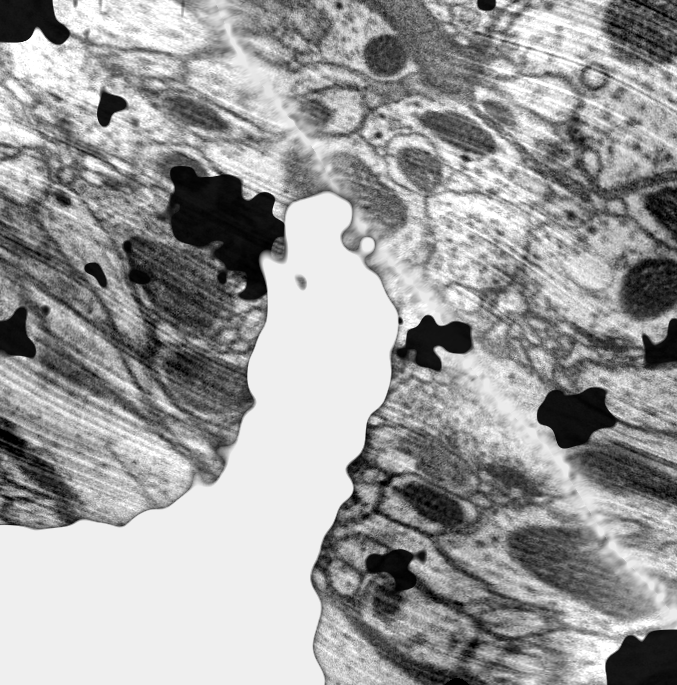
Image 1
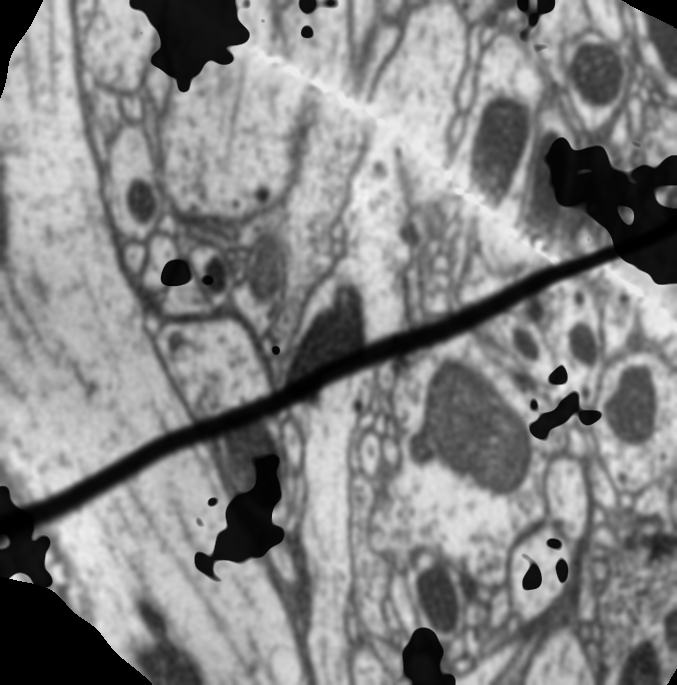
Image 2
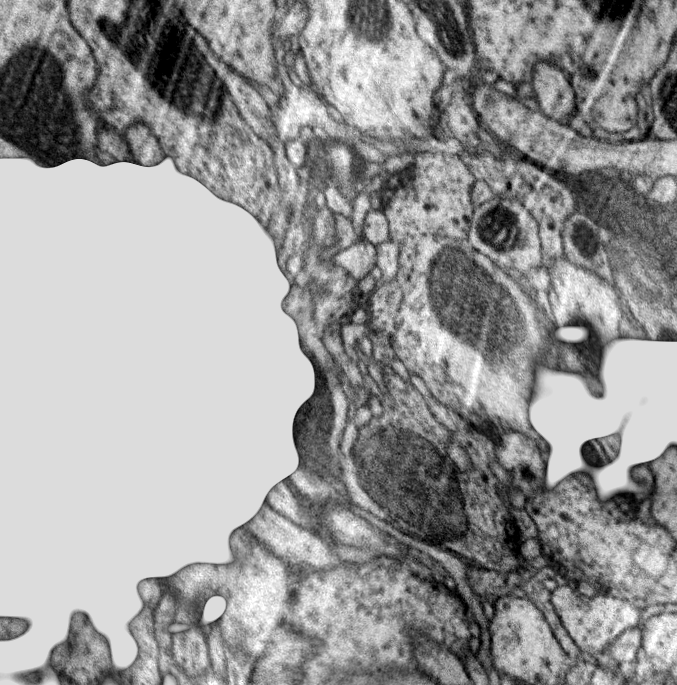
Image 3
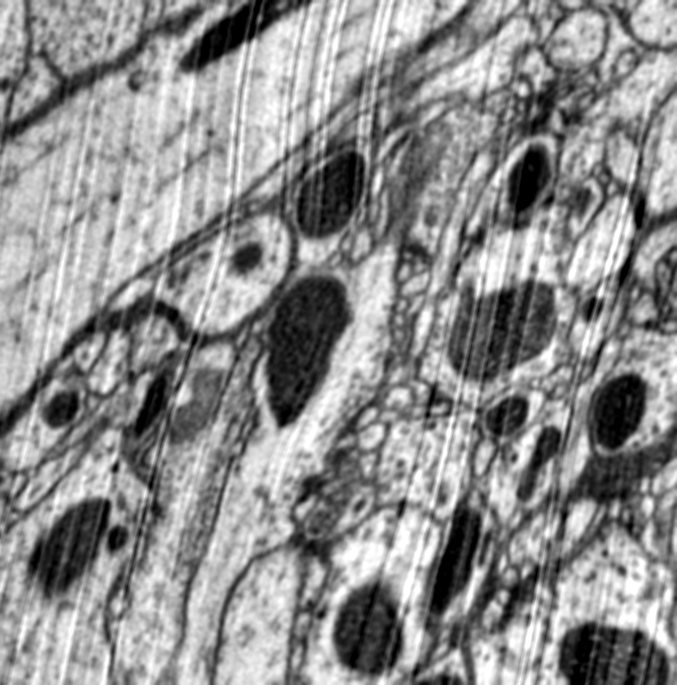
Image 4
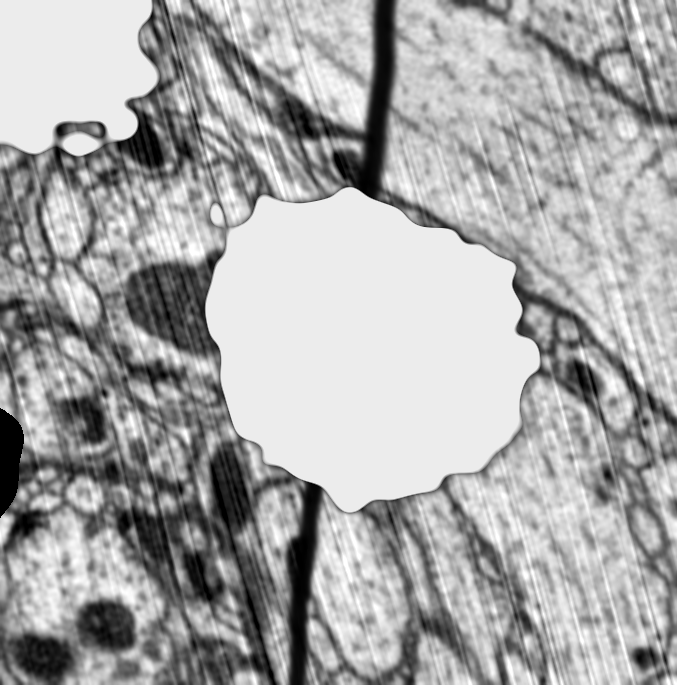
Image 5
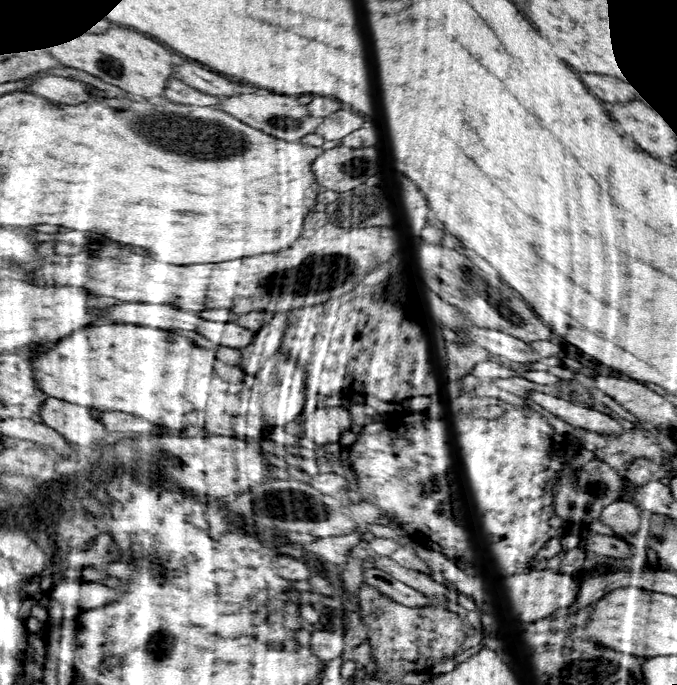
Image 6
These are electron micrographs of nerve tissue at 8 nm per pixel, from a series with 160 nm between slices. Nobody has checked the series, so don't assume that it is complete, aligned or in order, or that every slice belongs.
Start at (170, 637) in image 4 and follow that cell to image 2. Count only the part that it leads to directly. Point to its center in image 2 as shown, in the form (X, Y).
(315, 23)

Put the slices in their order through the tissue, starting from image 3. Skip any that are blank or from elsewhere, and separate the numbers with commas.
3, 1, 4, 2, 5, 6

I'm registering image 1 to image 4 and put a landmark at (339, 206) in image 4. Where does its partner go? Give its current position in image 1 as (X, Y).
(198, 365)

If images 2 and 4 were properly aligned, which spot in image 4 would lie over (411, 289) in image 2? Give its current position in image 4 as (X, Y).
(342, 433)

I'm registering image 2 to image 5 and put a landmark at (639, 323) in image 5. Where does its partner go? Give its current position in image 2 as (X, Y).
(72, 235)

